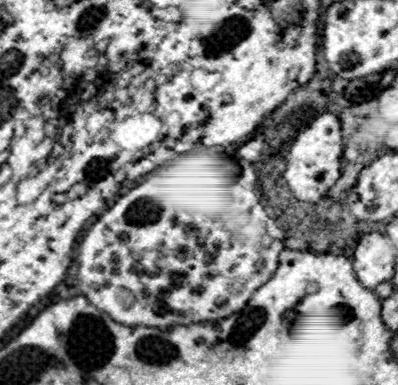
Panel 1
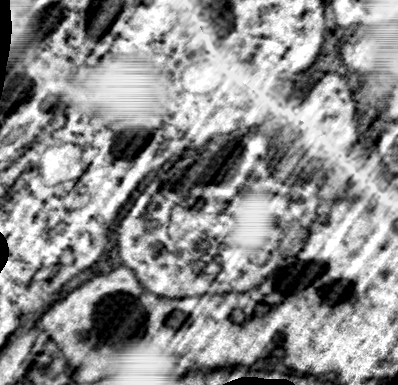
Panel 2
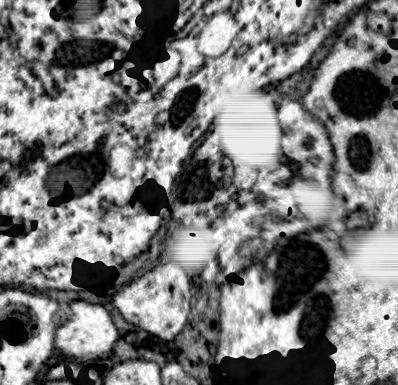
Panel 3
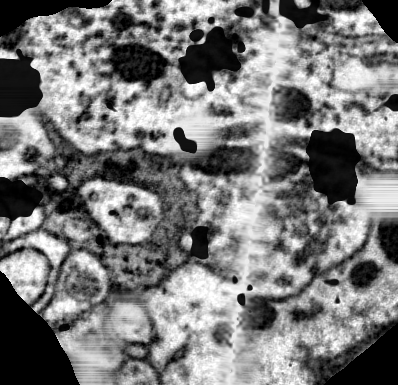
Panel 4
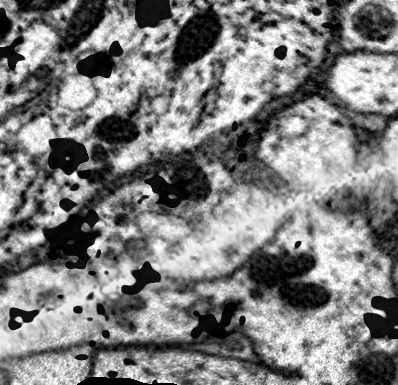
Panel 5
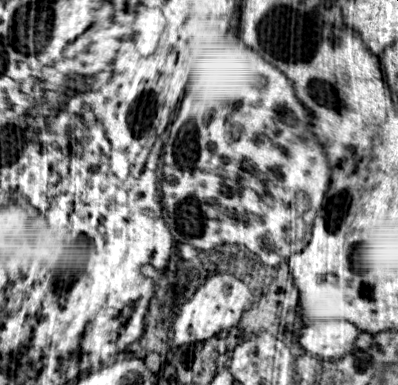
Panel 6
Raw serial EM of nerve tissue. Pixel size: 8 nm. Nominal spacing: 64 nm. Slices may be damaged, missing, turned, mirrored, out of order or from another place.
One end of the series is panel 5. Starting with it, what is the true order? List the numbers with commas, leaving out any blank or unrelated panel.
5, 3, 2, 4, 6, 1

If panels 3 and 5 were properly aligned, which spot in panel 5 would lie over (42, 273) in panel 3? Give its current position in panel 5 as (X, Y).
(312, 31)

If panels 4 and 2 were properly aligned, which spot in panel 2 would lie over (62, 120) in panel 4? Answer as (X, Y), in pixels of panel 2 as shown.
(313, 11)

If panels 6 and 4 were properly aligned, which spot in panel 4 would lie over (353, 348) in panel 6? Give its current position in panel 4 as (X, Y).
(130, 347)

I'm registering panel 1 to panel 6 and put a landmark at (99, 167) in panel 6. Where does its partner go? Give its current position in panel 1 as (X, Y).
(134, 108)

